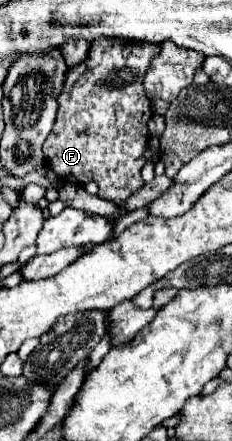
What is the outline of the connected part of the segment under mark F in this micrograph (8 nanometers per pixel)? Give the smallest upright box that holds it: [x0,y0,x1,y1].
[44,38,158,206]

